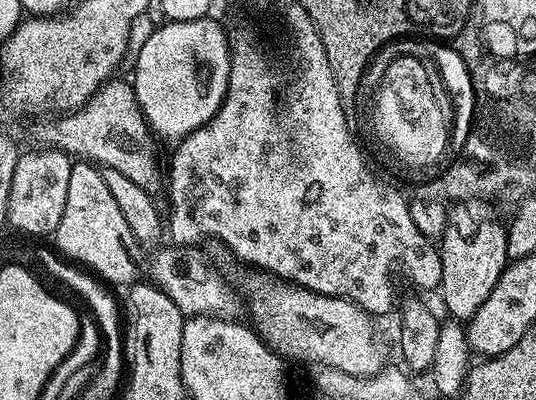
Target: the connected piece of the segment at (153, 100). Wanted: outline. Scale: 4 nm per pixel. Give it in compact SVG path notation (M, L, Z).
M205 16L193 22L170 22L157 26L149 36L148 42L134 56L136 75L130 78L136 88L136 99L144 112L144 118L157 135L179 140L185 134L194 132L202 124L209 122L224 102L224 93L228 87L230 65L225 63L225 45L219 21L211 22Z

